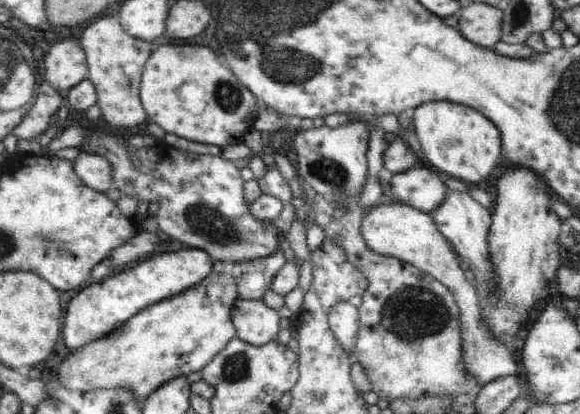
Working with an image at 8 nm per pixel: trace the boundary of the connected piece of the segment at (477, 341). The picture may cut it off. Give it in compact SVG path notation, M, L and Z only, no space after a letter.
M386 200L371 208L361 224L361 238L371 252L379 256L397 258L405 264L427 272L433 280L444 284L454 296L460 310L461 350L463 350L466 373L479 386L483 386L498 377L506 377L517 372L517 364L513 359L511 348L497 342L484 321L483 298L477 294L476 288L467 282L465 272L460 268L458 256L443 234L433 224L431 216L417 211L417 208L405 202Z

